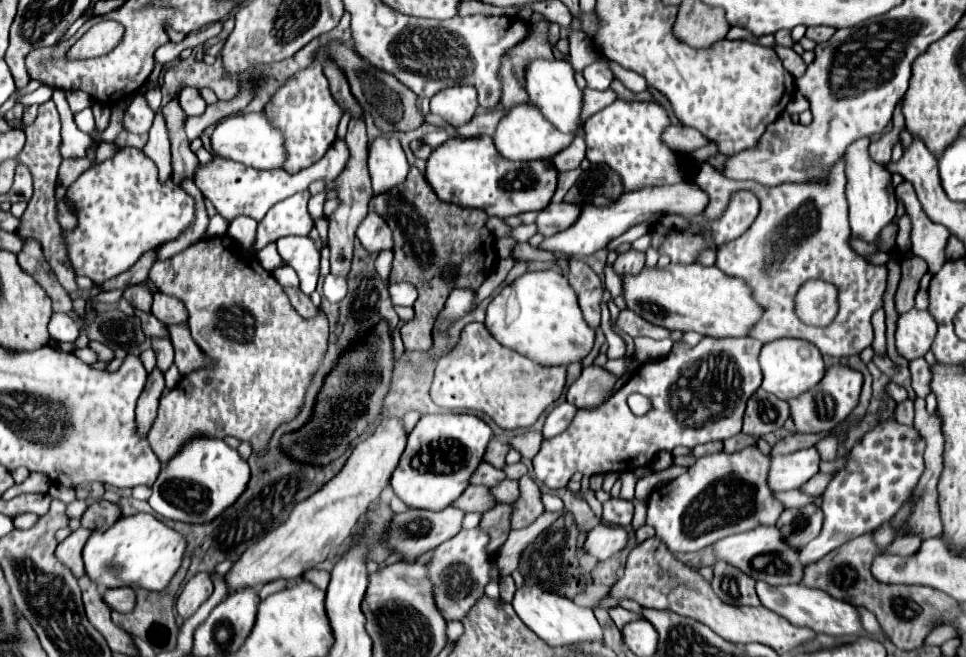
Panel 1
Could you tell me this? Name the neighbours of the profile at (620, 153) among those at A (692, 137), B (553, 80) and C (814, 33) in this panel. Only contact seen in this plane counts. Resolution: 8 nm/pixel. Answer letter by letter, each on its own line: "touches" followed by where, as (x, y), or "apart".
A: touches (663, 141)
B: touches (583, 129)
C: apart

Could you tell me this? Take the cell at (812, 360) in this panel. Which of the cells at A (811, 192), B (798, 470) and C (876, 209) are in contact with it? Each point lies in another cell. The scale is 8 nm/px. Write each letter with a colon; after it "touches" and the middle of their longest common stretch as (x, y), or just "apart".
A: touches (798, 338)
B: apart
C: apart

